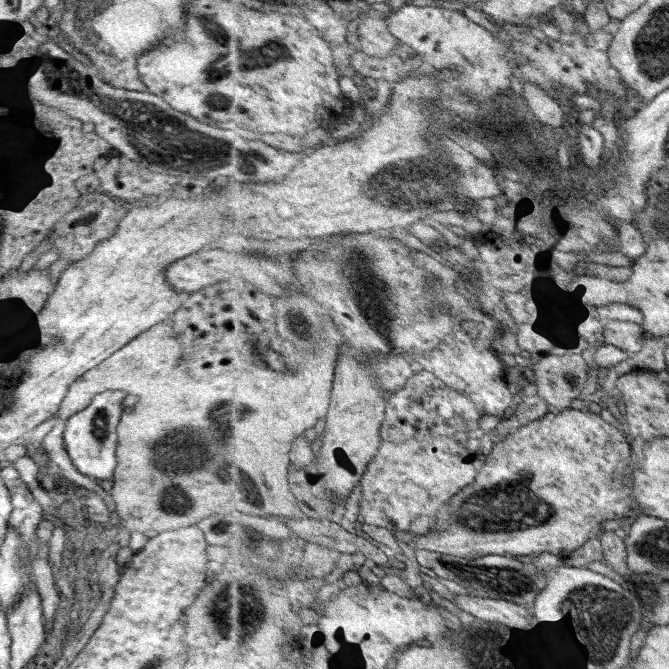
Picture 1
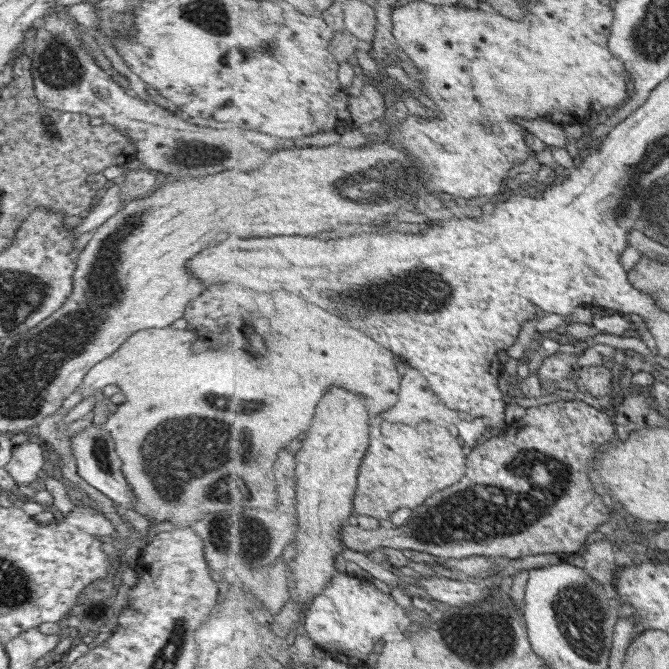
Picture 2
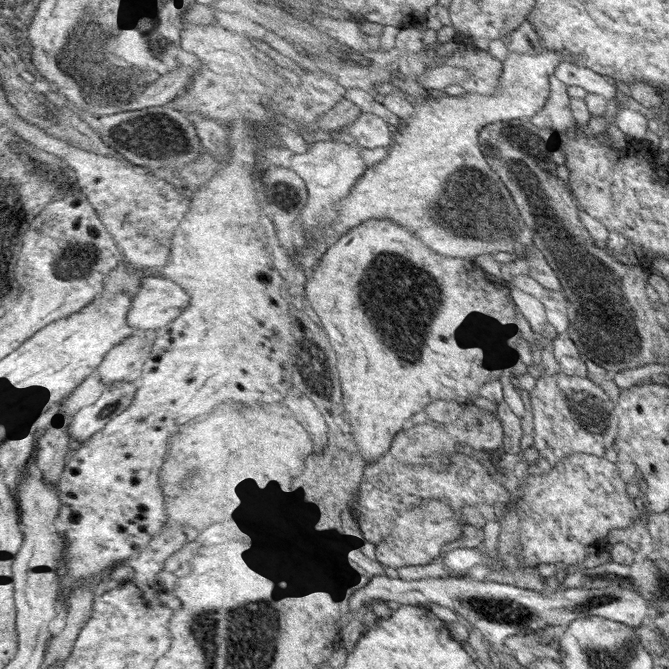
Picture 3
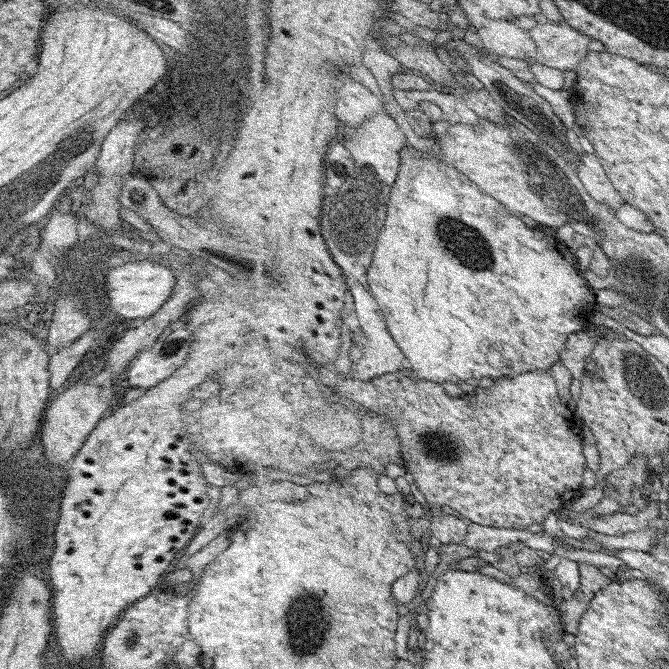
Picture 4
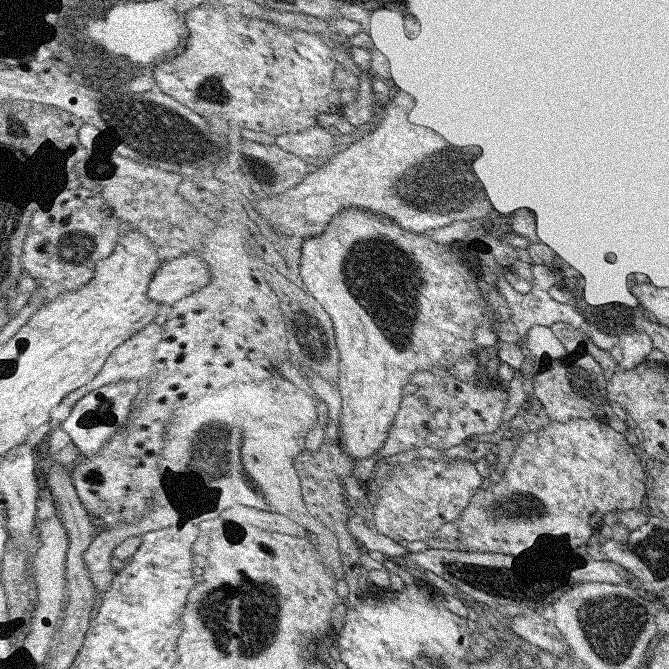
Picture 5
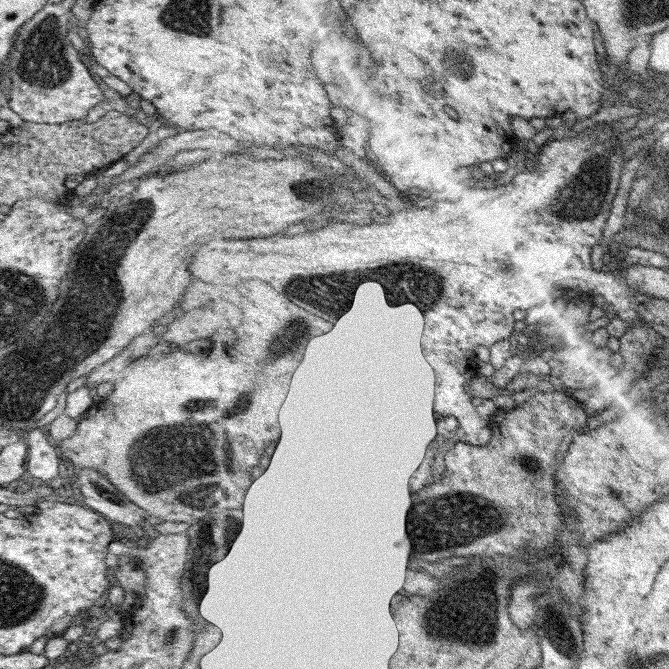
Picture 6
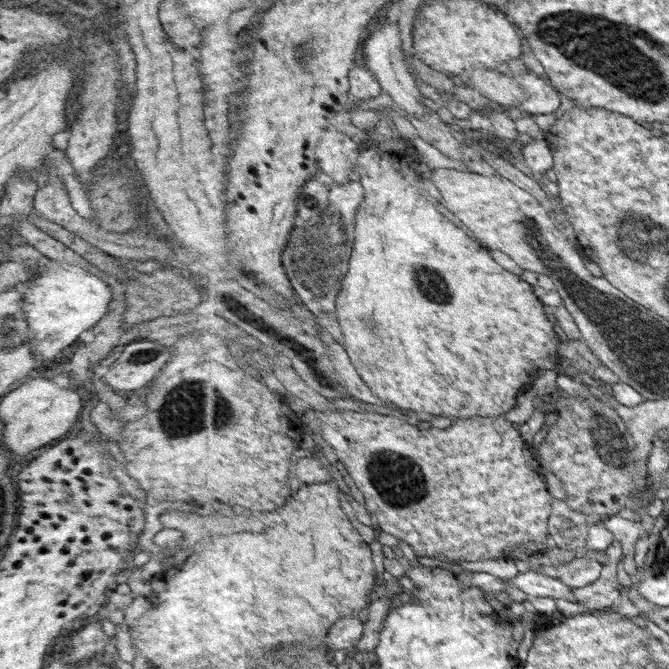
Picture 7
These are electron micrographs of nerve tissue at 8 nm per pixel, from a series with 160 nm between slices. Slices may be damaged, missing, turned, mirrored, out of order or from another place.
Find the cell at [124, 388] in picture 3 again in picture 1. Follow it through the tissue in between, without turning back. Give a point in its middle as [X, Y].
[90, 437]

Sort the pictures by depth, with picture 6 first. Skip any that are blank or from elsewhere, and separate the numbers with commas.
6, 2, 1, 5, 3, 4, 7

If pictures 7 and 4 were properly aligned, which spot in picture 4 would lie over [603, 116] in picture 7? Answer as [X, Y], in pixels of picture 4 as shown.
[641, 75]

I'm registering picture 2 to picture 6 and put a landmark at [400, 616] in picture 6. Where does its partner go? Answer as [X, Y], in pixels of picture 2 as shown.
[413, 612]

